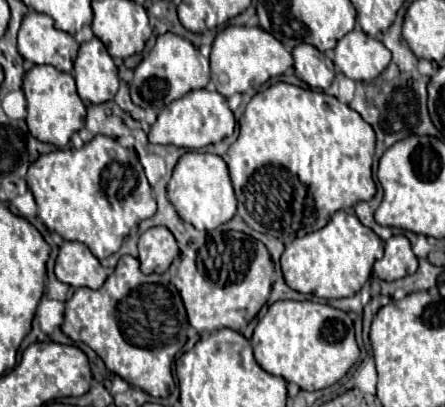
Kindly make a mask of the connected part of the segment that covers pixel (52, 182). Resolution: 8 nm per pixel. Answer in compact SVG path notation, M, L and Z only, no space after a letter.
M97 135L81 149L57 149L41 155L29 167L25 179L35 195L37 215L47 229L67 241L85 243L97 259L113 255L131 227L157 211L137 153L105 135Z

